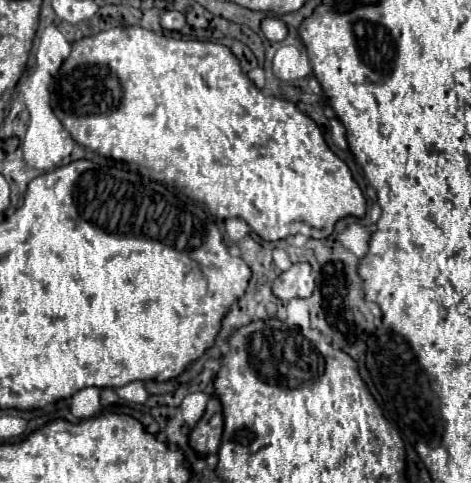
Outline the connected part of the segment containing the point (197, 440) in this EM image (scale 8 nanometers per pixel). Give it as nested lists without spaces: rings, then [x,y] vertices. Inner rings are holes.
[[[211,396],[203,418],[191,430],[191,446],[201,456],[215,454],[221,444],[221,434],[223,434],[223,406],[219,398]]]

